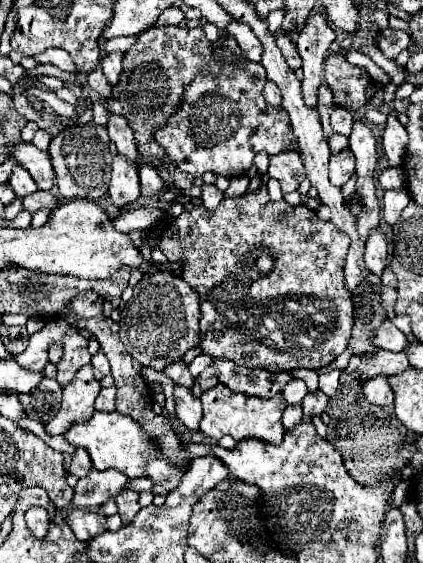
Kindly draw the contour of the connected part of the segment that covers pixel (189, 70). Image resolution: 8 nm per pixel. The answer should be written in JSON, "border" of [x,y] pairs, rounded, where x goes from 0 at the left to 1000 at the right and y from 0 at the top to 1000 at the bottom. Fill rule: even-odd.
{"border":[[[374,46],[345,53],[322,67],[307,89],[293,92],[288,131],[265,160],[265,178],[255,178],[255,195],[303,210],[322,238],[322,252],[331,256],[331,274],[359,274],[359,281],[388,277],[388,266],[374,266],[369,252],[359,252],[359,224],[383,224],[397,213],[397,202],[407,202],[407,195],[426,185],[435,153],[454,146],[468,124],[478,124],[492,110],[501,110],[496,75],[473,46]]]}

